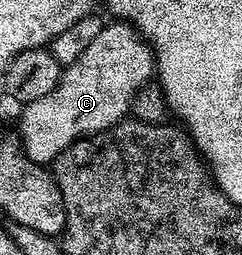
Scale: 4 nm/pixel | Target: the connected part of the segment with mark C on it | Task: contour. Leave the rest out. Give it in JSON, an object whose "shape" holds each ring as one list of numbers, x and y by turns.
{"shape":[[109,21,91,41,87,49,83,49,78,59,66,66,61,72,61,80,47,93,47,97,39,97,39,101,24,104,21,115,21,132,19,138,27,157,42,165,52,164,53,158,60,151,67,149,77,139,86,135,96,135,98,131,106,131,116,123,122,122,130,114,134,99,139,89,150,82,155,75,153,48,141,38,140,33,131,24,124,21]]}

